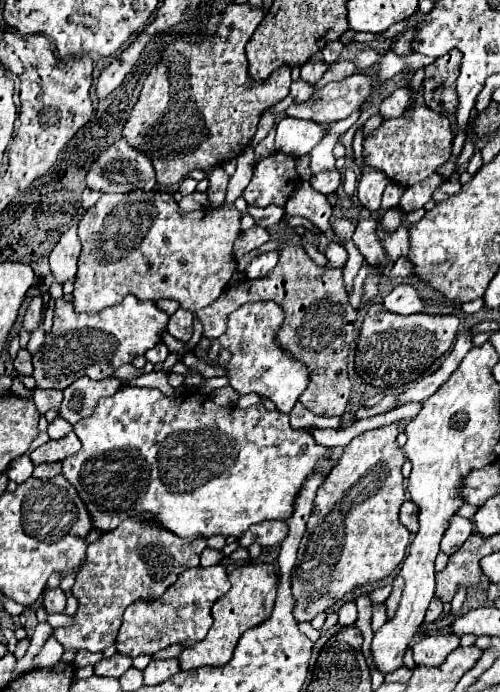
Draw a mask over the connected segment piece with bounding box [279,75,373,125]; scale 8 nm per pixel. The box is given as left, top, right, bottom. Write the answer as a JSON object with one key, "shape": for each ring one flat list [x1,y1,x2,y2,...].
{"shape":[[351,75,351,77,343,79,343,81,335,81,335,83,325,85,315,97,311,97,309,101,305,101,301,105,291,105,279,117,293,115,293,117,299,117,299,119,311,119,311,121,325,123,325,125,327,123,335,123,335,121,341,121,341,119,349,117,353,111,361,109,371,93,373,93,373,79,369,75]]}

